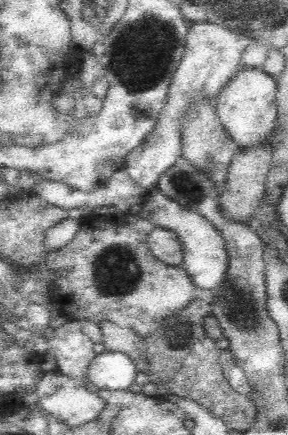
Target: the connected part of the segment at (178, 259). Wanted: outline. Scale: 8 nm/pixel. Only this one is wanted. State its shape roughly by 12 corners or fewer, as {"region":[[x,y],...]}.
{"region":[[154,227],[148,247],[166,265],[184,263],[182,243],[170,229]]}

